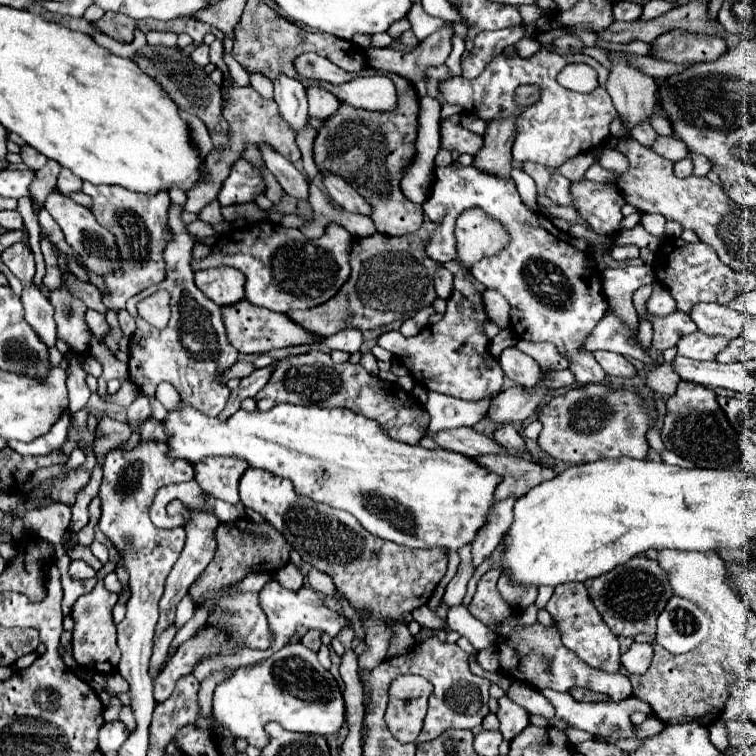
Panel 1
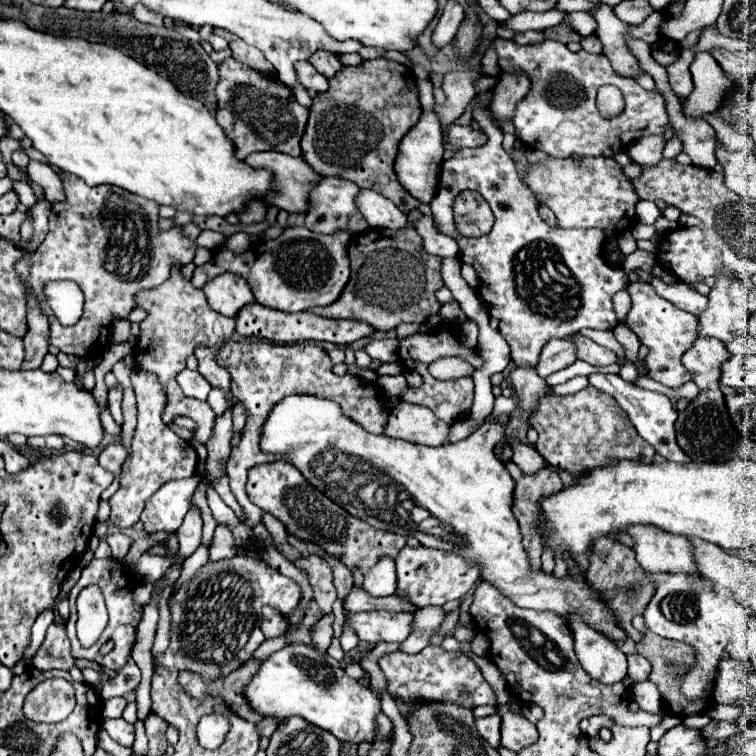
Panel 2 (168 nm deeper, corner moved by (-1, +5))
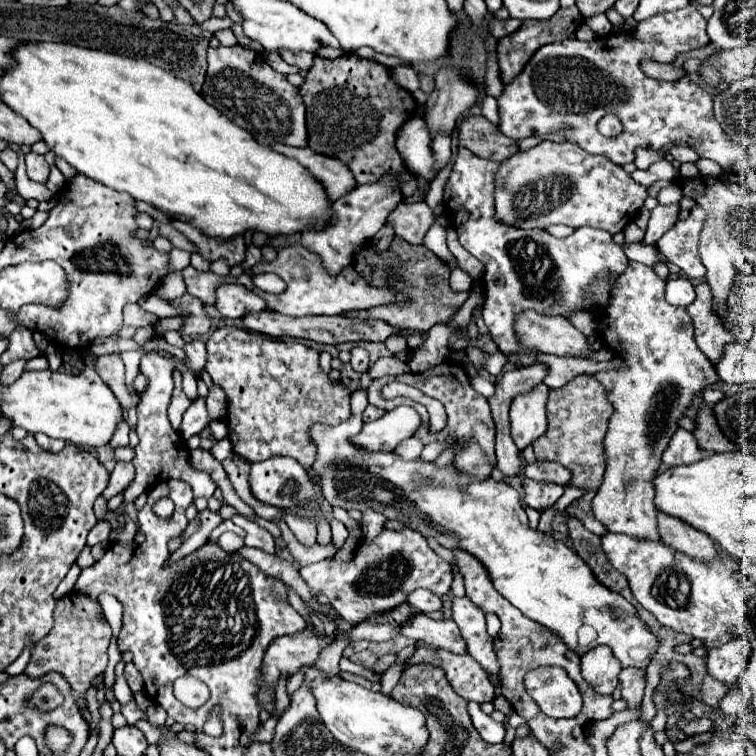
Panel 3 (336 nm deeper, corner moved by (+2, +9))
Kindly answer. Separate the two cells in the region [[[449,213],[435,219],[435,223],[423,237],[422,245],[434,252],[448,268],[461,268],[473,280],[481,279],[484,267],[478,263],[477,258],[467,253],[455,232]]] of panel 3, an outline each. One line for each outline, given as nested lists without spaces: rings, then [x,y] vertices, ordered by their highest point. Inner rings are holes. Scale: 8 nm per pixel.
[[[448,212],[444,216],[435,219],[435,223],[427,230],[422,241],[423,247],[434,252],[450,269],[458,267],[457,259],[453,256],[449,247],[447,247],[446,241],[446,229],[451,223]]]
[[[452,224],[447,226],[446,241],[447,247],[449,247],[449,250],[451,250],[453,256],[457,259],[459,268],[471,276],[470,278],[473,280],[481,279],[484,267],[478,263],[475,256],[467,253],[467,250],[461,246],[457,232],[455,232]]]

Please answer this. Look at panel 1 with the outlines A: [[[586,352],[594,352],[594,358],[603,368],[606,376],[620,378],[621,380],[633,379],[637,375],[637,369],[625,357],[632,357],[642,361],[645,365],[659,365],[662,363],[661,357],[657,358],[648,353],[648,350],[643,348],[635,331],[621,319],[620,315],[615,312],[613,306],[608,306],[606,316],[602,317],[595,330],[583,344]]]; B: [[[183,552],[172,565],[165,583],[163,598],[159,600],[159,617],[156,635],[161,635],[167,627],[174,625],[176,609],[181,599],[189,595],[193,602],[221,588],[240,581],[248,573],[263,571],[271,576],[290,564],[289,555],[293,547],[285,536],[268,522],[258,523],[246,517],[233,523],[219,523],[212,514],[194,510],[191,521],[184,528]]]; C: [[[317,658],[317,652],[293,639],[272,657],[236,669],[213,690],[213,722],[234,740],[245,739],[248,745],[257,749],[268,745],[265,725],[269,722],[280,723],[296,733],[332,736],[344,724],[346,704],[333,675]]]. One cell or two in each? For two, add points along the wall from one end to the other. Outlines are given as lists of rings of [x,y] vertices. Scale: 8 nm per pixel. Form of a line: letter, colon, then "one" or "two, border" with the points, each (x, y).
A: two, border (593, 351), (597, 349), (611, 350), (620, 353), (624, 357)
B: two, border (220, 523), (213, 532), (215, 541), (214, 553), (205, 568), (191, 584), (190, 590)
C: one

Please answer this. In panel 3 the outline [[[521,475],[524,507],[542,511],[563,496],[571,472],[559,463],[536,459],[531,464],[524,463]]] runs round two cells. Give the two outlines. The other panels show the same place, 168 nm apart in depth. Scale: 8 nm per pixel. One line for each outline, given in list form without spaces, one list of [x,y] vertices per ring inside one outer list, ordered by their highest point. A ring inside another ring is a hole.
[[[536,459],[531,464],[524,463],[521,475],[538,482],[553,482],[565,487],[570,483],[571,472],[559,463]]]
[[[522,476],[524,507],[529,507],[538,511],[552,506],[564,493],[564,486],[553,482],[538,482]]]

